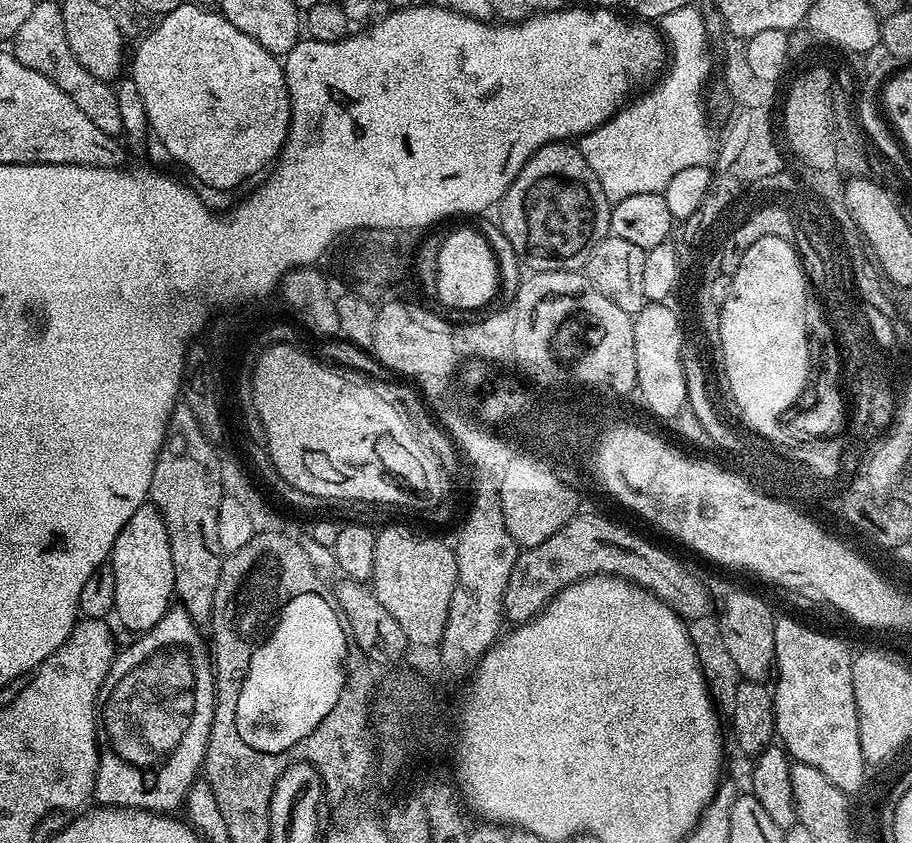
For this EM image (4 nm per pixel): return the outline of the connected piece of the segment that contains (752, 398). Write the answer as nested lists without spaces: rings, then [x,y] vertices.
[[[766,236],[759,238],[744,254],[742,254],[736,285],[730,286],[728,296],[728,308],[722,310],[722,346],[728,351],[728,376],[730,384],[736,387],[736,400],[742,407],[742,415],[750,422],[751,431],[763,438],[765,441],[772,440],[780,432],[780,419],[787,417],[797,407],[793,397],[800,392],[800,384],[804,384],[804,334],[799,318],[799,303],[801,302],[801,291],[799,289],[799,268],[796,265],[800,262],[800,254],[796,251],[791,239],[784,239],[780,236]]]

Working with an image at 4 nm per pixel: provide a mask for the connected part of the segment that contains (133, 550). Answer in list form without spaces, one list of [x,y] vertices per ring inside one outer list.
[[[151,502],[134,510],[134,518],[122,526],[112,547],[110,565],[114,572],[114,616],[132,634],[152,629],[173,607],[175,580],[166,522]]]

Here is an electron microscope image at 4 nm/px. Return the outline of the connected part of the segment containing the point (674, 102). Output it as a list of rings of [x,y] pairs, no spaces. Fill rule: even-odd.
[[[695,6],[666,14],[662,21],[662,35],[670,59],[667,61],[666,71],[655,81],[657,84],[641,100],[633,99],[602,126],[578,140],[582,158],[586,158],[590,170],[594,170],[598,182],[602,182],[602,190],[612,204],[622,202],[622,198],[630,194],[658,192],[658,144],[674,144],[674,136],[690,136],[690,126],[694,126],[694,120],[700,120],[701,114],[706,111],[704,86],[712,64],[708,58],[708,32],[704,29],[703,14]]]

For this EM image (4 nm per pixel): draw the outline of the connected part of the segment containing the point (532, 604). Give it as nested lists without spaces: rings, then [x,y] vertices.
[[[578,512],[552,536],[546,538],[542,544],[523,549],[519,553],[514,568],[512,568],[508,586],[506,586],[503,615],[513,625],[524,624],[535,617],[561,590],[568,588],[576,581],[596,575],[620,576],[629,580],[667,602],[673,611],[681,616],[681,619],[690,622],[700,620],[710,612],[710,594],[705,584],[692,576],[691,572],[676,557],[606,516],[592,512],[586,514]]]

